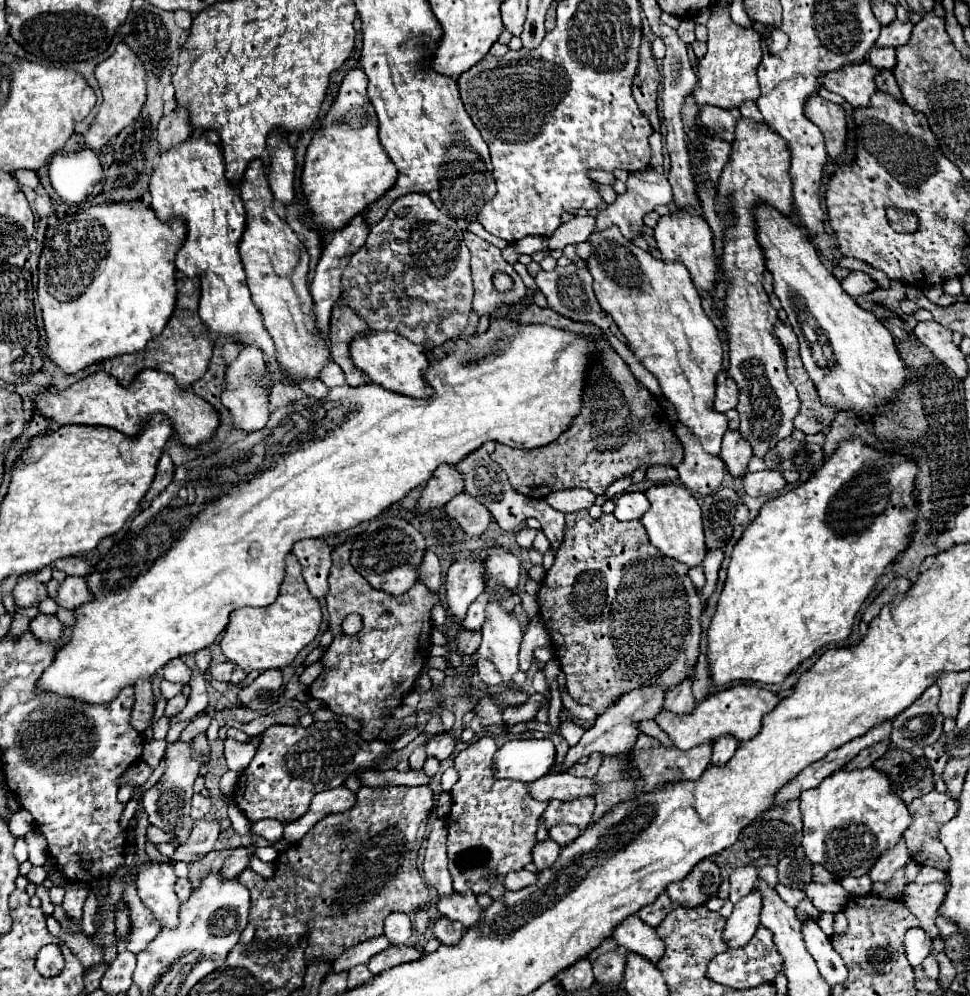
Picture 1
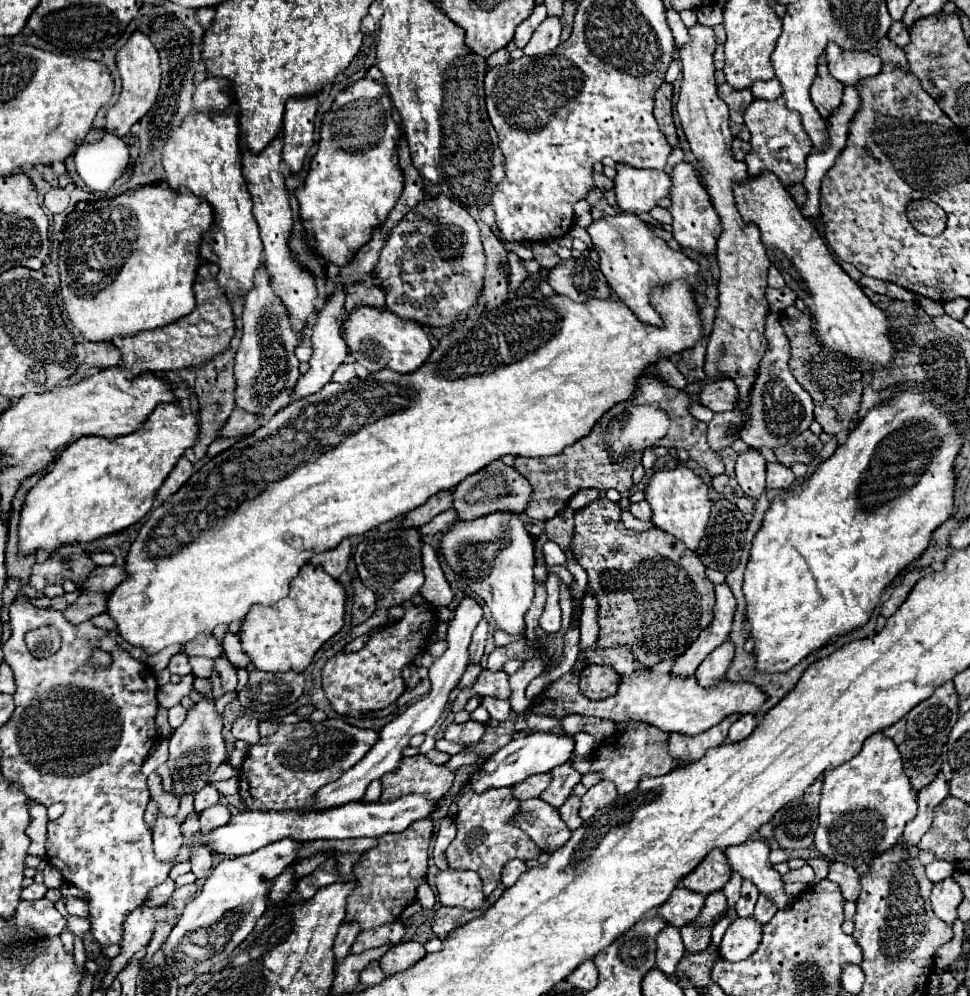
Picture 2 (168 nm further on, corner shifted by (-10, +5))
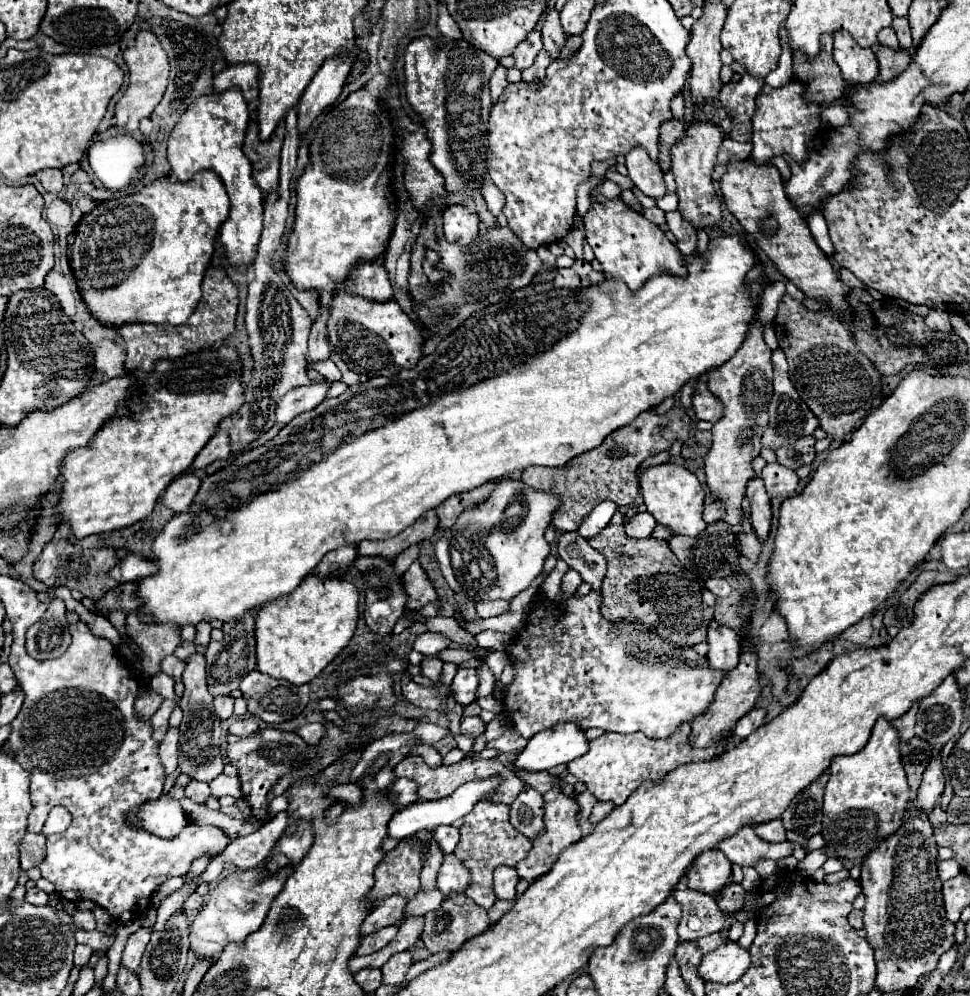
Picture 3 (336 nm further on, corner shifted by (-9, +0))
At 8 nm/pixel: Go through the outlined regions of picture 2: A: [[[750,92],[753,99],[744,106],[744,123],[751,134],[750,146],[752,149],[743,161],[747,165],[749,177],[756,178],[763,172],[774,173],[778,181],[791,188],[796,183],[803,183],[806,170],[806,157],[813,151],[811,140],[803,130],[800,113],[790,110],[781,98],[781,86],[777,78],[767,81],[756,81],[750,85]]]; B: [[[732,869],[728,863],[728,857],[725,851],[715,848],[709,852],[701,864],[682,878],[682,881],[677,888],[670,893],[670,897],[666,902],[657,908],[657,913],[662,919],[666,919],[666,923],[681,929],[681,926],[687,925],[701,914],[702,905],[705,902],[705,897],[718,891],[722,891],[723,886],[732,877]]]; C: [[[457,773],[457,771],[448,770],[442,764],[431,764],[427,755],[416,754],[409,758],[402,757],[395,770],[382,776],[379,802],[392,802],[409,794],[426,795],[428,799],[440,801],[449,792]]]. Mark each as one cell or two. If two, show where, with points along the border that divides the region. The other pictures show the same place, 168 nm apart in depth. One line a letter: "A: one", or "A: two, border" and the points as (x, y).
A: two, border (780, 97), (772, 101), (763, 99), (752, 100)
B: two, border (680, 884), (687, 889), (700, 893), (704, 897)
C: one

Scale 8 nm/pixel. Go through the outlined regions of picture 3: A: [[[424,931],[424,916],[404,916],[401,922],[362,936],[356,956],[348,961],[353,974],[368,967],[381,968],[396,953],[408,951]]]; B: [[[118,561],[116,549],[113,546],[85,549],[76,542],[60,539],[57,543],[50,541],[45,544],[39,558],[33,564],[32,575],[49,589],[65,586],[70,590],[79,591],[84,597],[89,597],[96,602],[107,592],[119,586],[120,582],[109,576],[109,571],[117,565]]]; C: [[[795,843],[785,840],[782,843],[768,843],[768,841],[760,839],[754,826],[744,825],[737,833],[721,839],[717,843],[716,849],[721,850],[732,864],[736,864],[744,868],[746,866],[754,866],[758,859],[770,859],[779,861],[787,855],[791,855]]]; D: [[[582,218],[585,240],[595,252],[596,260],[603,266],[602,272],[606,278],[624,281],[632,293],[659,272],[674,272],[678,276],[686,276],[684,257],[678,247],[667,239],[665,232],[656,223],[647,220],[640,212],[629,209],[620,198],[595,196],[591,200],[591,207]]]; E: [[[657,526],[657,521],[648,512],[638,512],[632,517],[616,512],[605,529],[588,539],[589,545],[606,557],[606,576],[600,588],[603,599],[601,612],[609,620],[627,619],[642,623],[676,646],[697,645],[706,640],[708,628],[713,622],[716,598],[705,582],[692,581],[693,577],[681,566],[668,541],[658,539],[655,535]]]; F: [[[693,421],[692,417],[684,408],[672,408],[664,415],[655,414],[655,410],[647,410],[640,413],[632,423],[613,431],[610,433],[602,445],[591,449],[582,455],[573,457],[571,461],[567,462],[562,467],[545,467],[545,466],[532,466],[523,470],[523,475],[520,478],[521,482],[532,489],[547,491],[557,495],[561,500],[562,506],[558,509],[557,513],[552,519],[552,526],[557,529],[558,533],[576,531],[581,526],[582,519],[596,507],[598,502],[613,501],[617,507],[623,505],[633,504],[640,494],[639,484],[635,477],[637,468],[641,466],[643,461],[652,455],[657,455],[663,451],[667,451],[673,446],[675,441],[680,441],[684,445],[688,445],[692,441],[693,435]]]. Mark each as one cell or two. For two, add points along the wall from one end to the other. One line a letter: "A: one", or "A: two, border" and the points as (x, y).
A: two, border (398, 924), (397, 932), (386, 945), (369, 954), (356, 956)
B: one
C: one
D: one
E: two, border (623, 515), (622, 529), (629, 536), (642, 538), (654, 535)
F: one

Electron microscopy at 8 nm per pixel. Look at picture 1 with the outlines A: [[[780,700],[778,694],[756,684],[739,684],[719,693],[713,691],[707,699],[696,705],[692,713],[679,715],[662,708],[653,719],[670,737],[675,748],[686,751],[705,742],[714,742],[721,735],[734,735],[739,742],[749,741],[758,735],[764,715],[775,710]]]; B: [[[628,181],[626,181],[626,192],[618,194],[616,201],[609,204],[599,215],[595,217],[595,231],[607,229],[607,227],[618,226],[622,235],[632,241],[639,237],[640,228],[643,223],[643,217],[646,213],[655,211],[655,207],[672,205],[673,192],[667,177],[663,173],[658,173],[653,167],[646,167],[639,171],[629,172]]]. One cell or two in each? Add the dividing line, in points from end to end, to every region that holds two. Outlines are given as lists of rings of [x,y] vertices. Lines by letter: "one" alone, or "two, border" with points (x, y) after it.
A: one
B: one

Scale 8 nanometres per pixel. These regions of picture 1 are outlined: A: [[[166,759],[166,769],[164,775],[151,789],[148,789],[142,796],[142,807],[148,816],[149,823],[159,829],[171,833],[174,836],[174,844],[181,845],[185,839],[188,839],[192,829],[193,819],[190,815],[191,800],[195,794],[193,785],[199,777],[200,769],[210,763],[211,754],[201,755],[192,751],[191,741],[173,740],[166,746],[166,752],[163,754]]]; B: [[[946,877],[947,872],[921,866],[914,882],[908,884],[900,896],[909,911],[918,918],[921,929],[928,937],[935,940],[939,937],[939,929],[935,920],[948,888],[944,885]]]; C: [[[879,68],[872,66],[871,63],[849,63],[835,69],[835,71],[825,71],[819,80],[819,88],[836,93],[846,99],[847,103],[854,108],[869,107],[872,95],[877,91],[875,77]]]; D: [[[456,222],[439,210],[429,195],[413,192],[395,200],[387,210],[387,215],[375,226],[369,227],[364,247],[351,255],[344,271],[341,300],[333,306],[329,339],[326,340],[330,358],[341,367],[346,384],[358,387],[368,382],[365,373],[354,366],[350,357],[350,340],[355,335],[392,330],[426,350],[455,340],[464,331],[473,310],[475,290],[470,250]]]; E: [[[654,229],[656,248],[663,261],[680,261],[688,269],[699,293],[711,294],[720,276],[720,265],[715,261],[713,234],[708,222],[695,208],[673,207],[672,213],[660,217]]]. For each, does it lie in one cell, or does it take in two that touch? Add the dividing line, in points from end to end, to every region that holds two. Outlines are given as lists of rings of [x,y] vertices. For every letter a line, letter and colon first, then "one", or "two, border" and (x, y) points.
A: one
B: two, border (913, 882), (917, 884), (935, 881), (943, 882)
C: one
D: two, border (341, 300), (367, 324), (369, 331)
E: one

